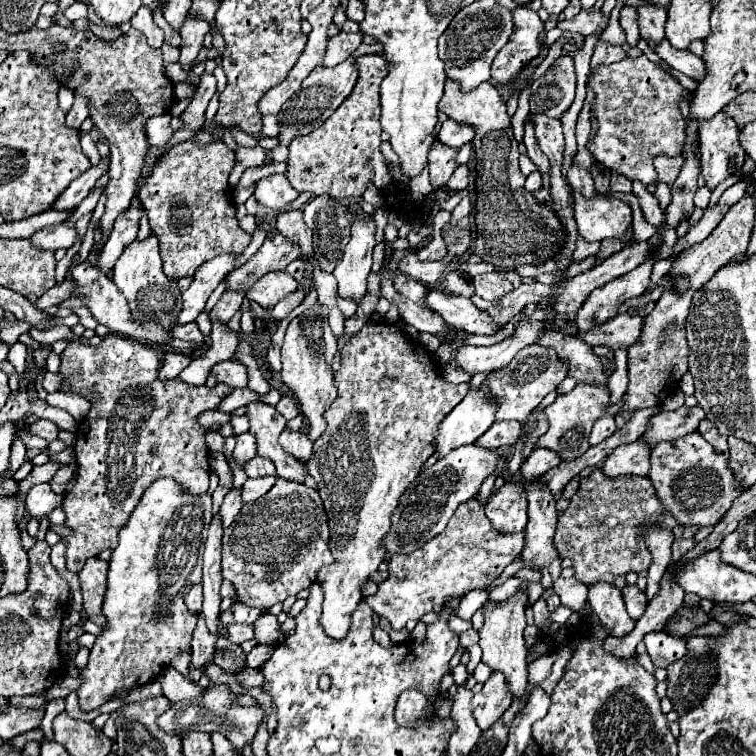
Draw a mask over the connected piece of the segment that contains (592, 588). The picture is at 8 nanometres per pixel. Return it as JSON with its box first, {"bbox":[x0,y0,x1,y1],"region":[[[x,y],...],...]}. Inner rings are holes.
{"bbox":[587,583,635,637],"region":[[[593,583],[589,585],[587,603],[591,611],[599,617],[599,621],[609,627],[613,637],[627,635],[633,631],[635,621],[627,615],[625,603],[621,599],[621,591],[611,583]]]}

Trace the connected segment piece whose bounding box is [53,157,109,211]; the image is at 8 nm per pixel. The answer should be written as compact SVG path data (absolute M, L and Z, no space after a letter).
M103 157L103 159L99 161L99 165L93 165L89 171L85 171L85 175L77 177L77 179L61 193L61 199L57 199L57 203L53 205L53 209L63 211L63 209L73 209L73 207L77 207L77 205L89 195L89 191L95 187L97 179L103 177L107 171L109 171L109 157Z

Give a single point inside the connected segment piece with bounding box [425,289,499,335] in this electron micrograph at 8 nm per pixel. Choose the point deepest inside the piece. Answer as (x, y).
(460, 313)

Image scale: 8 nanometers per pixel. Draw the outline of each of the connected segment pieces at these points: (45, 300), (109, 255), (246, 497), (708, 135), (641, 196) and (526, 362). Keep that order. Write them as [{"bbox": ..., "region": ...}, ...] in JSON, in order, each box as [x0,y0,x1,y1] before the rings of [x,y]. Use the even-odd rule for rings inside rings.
[{"bbox":[35,279,73,311],"region":[[[67,279],[67,281],[63,281],[63,283],[55,285],[53,289],[49,289],[45,295],[41,295],[41,297],[35,301],[35,307],[43,311],[43,309],[47,309],[47,307],[51,307],[51,305],[57,305],[57,303],[69,299],[71,293],[73,293],[73,281]]]},{"bbox":[97,191,143,275],"region":[[[135,191],[133,199],[131,199],[131,207],[129,207],[123,215],[117,217],[117,221],[115,221],[115,225],[113,225],[113,231],[111,231],[111,235],[109,235],[109,239],[107,239],[105,247],[103,247],[103,251],[101,251],[101,257],[99,257],[99,261],[97,261],[97,269],[99,269],[101,273],[107,275],[107,273],[113,269],[115,261],[119,259],[121,251],[125,249],[125,243],[129,243],[129,241],[133,241],[133,239],[137,237],[139,219],[141,219],[141,209],[143,209],[143,207],[141,207],[141,201],[139,201],[137,191]]]},{"bbox":[243,475,277,503],"region":[[[277,475],[271,477],[259,477],[259,479],[247,479],[243,485],[243,503],[251,503],[257,501],[259,497],[263,497],[277,481]]]},{"bbox":[699,111,745,191],"region":[[[719,111],[713,119],[699,123],[699,141],[701,171],[705,185],[713,191],[729,177],[729,159],[737,165],[743,165],[745,161],[745,151],[739,145],[739,127],[725,111]]]},{"bbox":[632,181,664,226],"region":[[[632,181],[632,193],[637,197],[639,205],[646,220],[653,226],[660,226],[664,223],[663,212],[657,198],[649,193],[640,181]]]},{"bbox":[487,345,569,421],"region":[[[533,345],[533,347],[525,347],[525,351],[519,351],[517,359],[513,359],[511,365],[507,365],[499,371],[493,371],[487,377],[487,383],[499,401],[497,419],[499,421],[503,421],[503,419],[505,421],[509,421],[509,419],[525,421],[529,411],[533,411],[547,393],[557,389],[557,385],[567,377],[567,371],[569,371],[569,363],[561,361],[557,357],[555,349],[551,349],[551,347]]]}]

